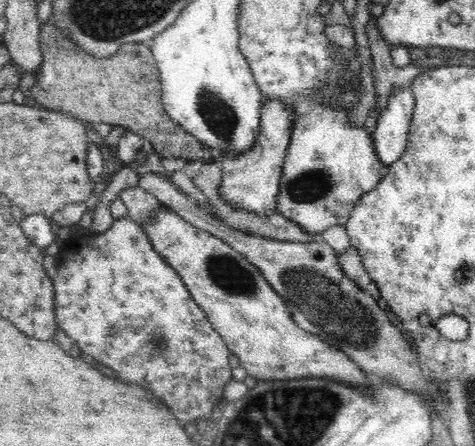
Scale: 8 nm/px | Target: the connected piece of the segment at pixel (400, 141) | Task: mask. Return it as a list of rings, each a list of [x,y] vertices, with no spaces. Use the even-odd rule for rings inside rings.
[[[396,87],[377,120],[372,141],[385,168],[396,162],[408,144],[410,122],[414,114],[412,87]]]

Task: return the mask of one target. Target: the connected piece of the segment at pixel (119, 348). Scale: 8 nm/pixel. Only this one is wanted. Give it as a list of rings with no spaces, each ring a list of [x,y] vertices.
[[[130,216],[114,220],[111,227],[104,233],[82,233],[72,235],[61,244],[60,254],[56,257],[58,272],[56,277],[51,278],[54,287],[53,294],[55,306],[55,318],[59,324],[59,329],[64,330],[66,335],[70,336],[81,349],[82,352],[89,354],[93,359],[98,361],[100,365],[108,367],[116,373],[118,381],[128,382],[128,384],[136,384],[144,390],[150,392],[155,398],[162,400],[166,406],[170,406],[170,410],[174,412],[174,416],[178,418],[178,422],[182,422],[182,426],[188,426],[192,422],[198,422],[200,418],[211,420],[214,410],[223,402],[224,388],[226,384],[233,380],[233,369],[230,368],[228,357],[229,349],[225,341],[221,338],[212,323],[208,320],[206,313],[197,305],[193,299],[191,292],[183,283],[180,275],[174,270],[153,248],[147,234],[142,226],[132,220]]]

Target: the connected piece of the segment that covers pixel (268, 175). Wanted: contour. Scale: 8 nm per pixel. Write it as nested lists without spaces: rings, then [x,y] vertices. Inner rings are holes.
[[[281,98],[264,99],[260,110],[260,131],[256,142],[238,156],[223,156],[222,180],[219,197],[232,208],[252,212],[258,216],[278,214],[278,190],[282,178],[282,164],[292,136],[292,121],[295,112]]]

